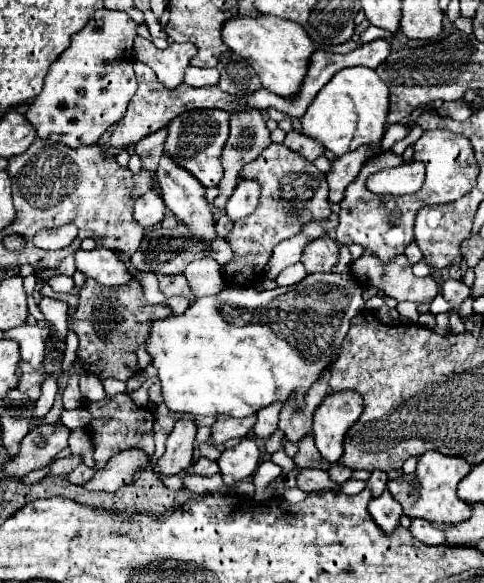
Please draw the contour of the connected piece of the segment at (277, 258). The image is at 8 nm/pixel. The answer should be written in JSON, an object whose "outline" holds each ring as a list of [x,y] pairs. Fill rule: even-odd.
{"outline":[[[296,235],[296,237],[290,237],[290,239],[282,241],[282,243],[274,249],[268,265],[264,267],[264,269],[266,269],[266,271],[264,271],[264,277],[274,281],[274,279],[280,275],[282,269],[286,269],[288,265],[300,261],[302,249],[304,249],[304,245],[310,243],[310,241],[312,241],[312,239],[310,239],[310,237],[304,237],[304,235]]]}

